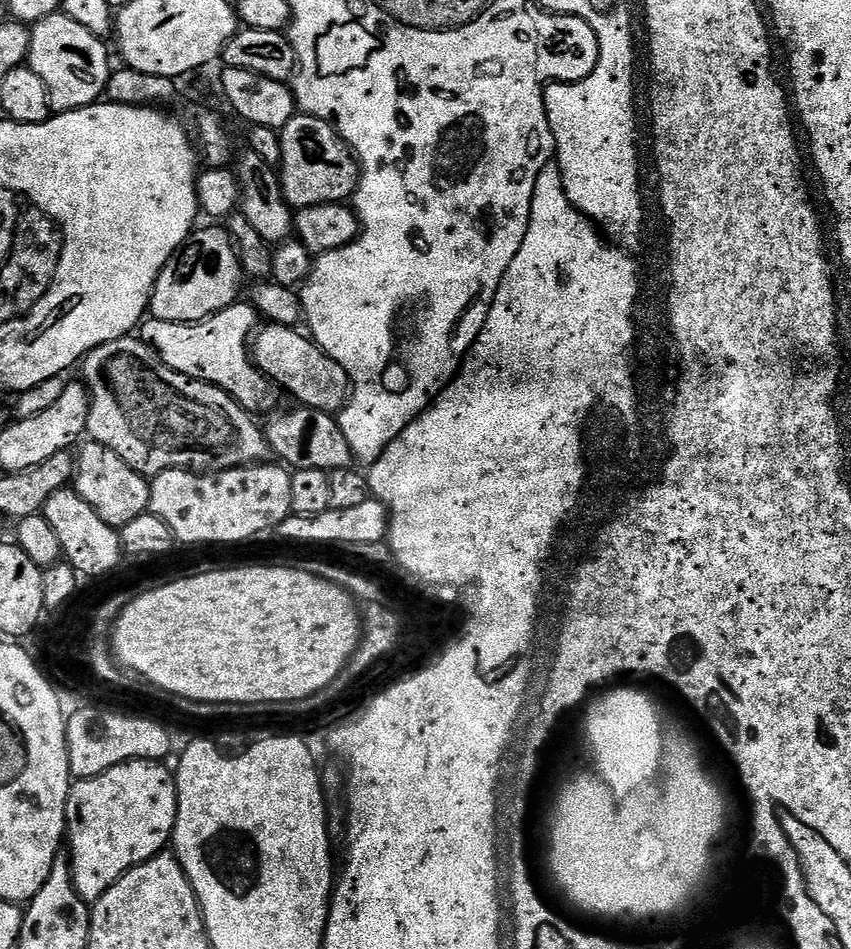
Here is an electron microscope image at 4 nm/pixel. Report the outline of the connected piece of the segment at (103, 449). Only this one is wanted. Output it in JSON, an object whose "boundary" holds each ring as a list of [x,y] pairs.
{"boundary":[[[95,442],[81,443],[75,453],[74,487],[76,493],[94,510],[94,514],[98,514],[102,522],[117,530],[124,528],[126,522],[134,522],[134,518],[149,511],[152,489],[149,477],[126,466],[126,462],[122,462],[122,458],[114,454],[114,450]]]}

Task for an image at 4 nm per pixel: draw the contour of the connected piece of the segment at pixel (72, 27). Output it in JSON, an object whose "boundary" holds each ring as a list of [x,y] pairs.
{"boundary":[[[57,14],[55,16],[47,16],[45,20],[38,21],[37,24],[31,25],[30,28],[32,34],[32,41],[30,42],[30,50],[28,51],[28,59],[26,61],[27,67],[34,70],[34,74],[38,74],[38,78],[42,78],[42,82],[46,82],[46,90],[50,94],[50,106],[53,113],[59,114],[61,112],[73,112],[79,108],[85,108],[91,104],[97,103],[105,95],[108,86],[108,77],[110,75],[110,67],[108,68],[108,48],[101,37],[96,36],[90,30],[86,30],[86,26],[82,26],[78,22],[74,22],[74,18],[63,14]]]}

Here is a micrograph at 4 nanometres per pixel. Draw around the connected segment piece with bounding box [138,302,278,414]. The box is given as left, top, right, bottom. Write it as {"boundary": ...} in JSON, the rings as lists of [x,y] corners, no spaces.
{"boundary":[[[237,302],[198,324],[175,324],[165,320],[145,319],[138,329],[138,336],[166,366],[170,366],[178,374],[213,384],[215,388],[220,388],[234,397],[248,412],[272,414],[278,408],[278,389],[256,367],[250,351],[250,333],[257,327],[256,320],[258,321],[258,313],[251,303]]]}

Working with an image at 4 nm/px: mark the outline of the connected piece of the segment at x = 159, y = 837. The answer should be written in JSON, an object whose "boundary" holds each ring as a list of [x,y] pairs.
{"boundary":[[[128,760],[97,776],[76,780],[68,789],[66,848],[70,853],[72,881],[85,904],[95,904],[131,868],[161,855],[169,847],[176,828],[176,777],[164,766],[155,760]]]}

